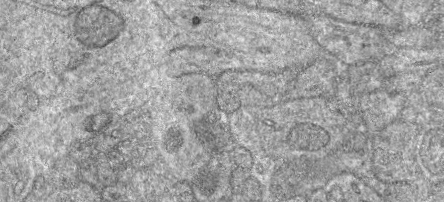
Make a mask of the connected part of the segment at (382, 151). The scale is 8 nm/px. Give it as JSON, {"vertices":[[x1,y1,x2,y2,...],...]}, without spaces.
{"vertices":[[400,118,379,131,373,138,373,171,375,176,387,183,412,183,421,176,415,160,415,141,420,123,409,123]]}

